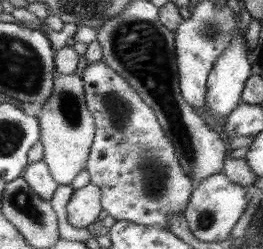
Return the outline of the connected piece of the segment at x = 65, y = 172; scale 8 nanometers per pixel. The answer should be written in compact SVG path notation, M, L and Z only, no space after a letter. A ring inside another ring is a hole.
M55 73L52 93L43 103L42 112L37 117L43 160L58 185L71 185L74 177L86 167L95 138L95 121L92 112L87 108L83 83L84 80L76 74Z

